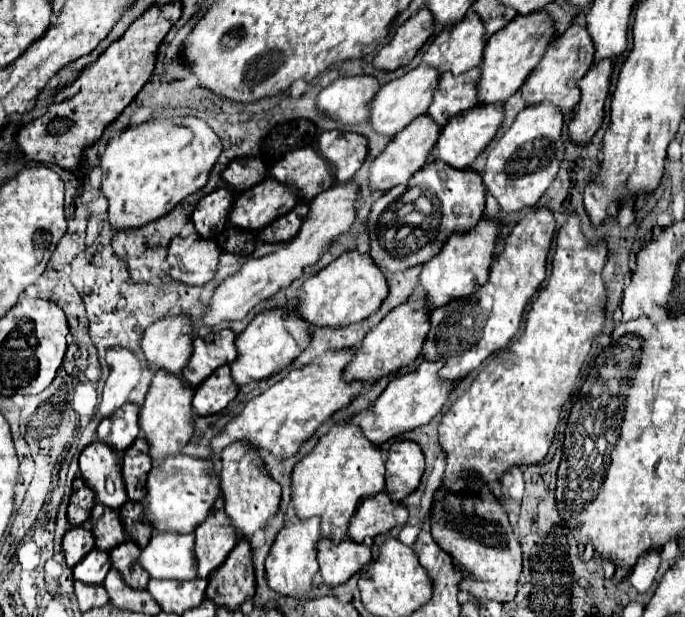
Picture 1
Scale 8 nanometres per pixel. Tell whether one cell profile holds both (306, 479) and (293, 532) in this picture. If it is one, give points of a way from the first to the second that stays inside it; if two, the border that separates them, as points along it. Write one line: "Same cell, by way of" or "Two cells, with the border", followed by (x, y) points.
Two cells, with the border (296, 516), (298, 519), (301, 520), (308, 520), (312, 517), (319, 517), (321, 538)

